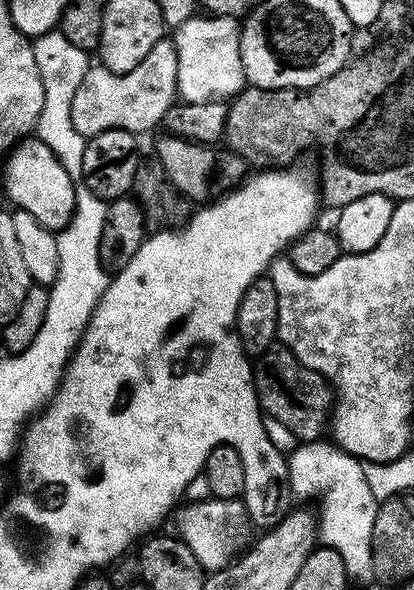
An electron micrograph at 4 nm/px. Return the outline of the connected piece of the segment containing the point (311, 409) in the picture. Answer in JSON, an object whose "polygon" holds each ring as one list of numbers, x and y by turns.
{"polygon":[[275,343,260,358,259,371,253,374,257,404,265,417,275,419,295,435,298,442,318,440,326,432,327,422,335,404,335,393,323,375,301,364,283,344]]}

